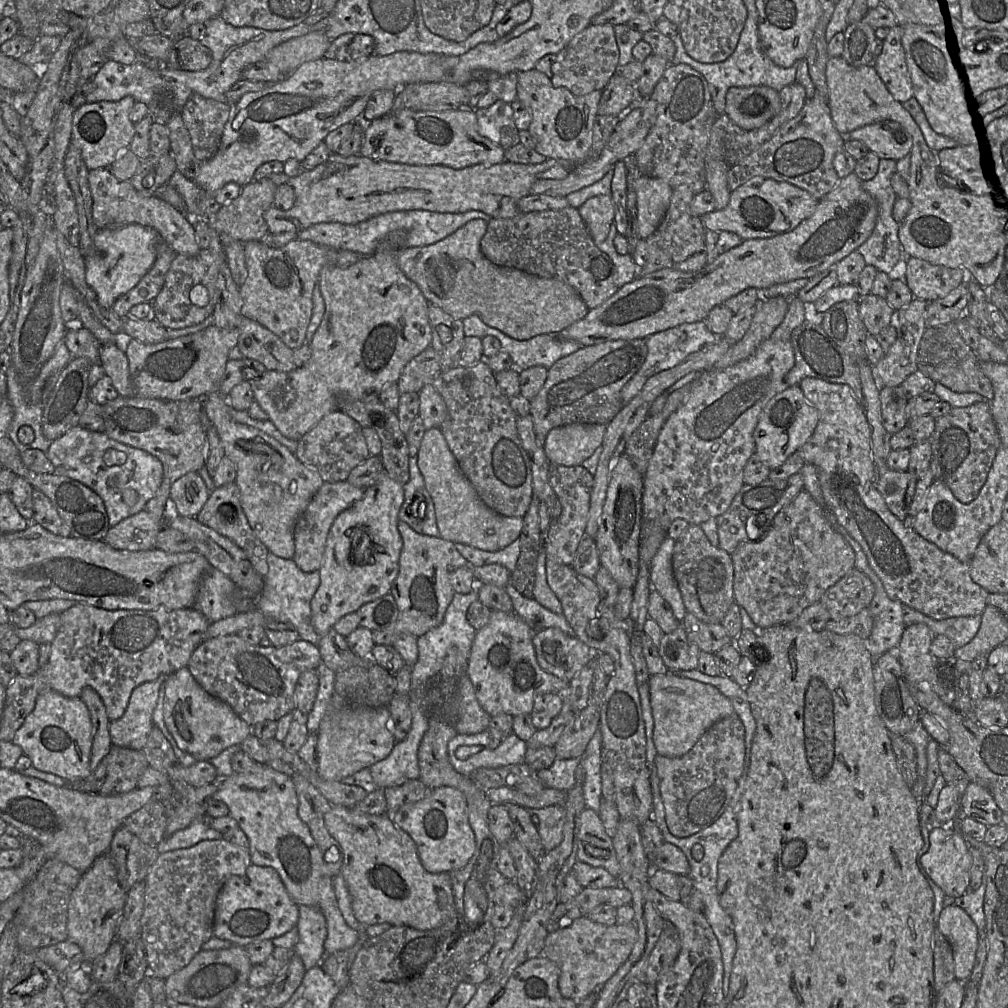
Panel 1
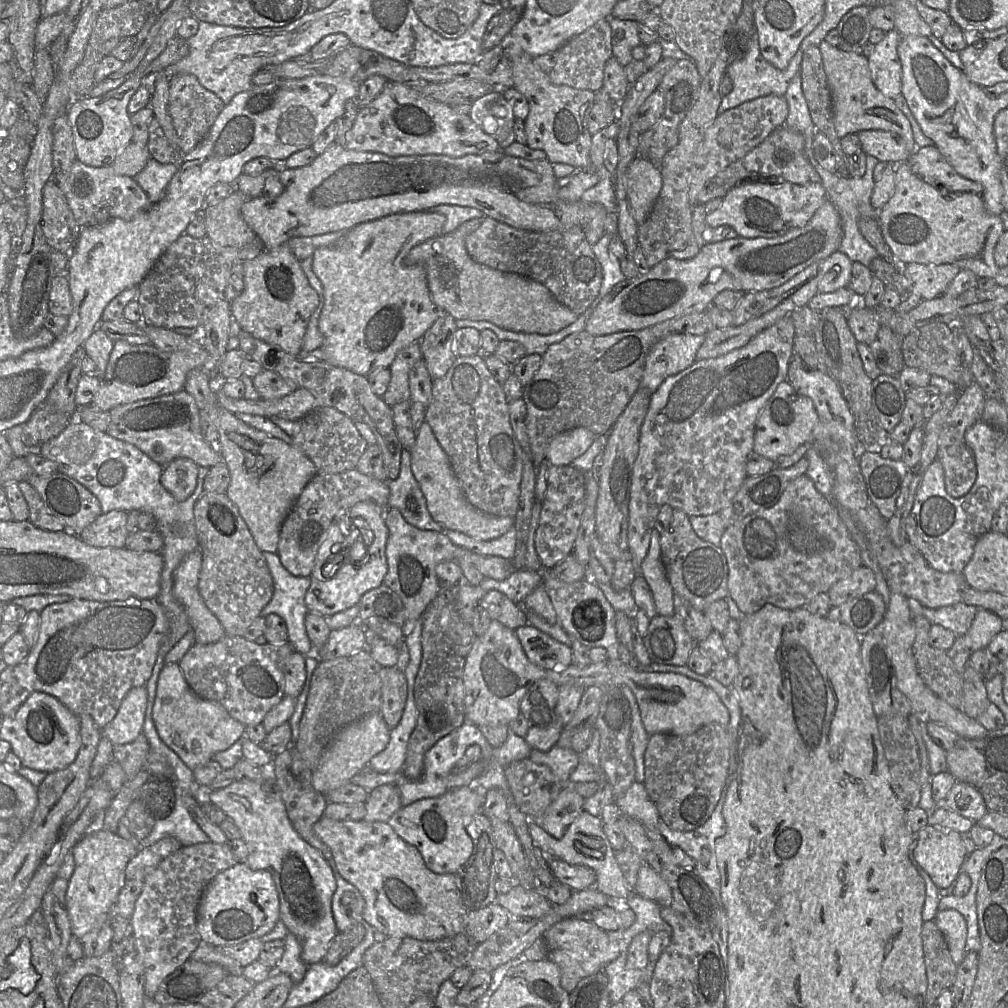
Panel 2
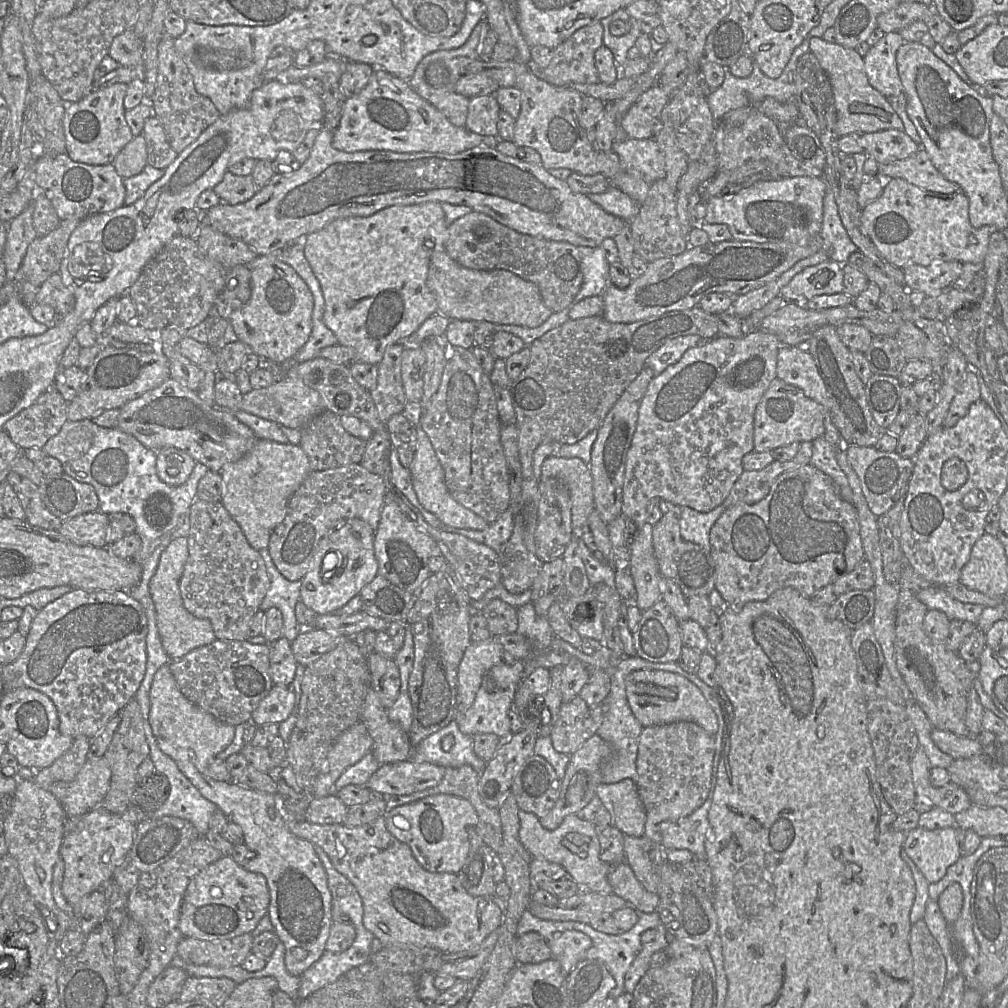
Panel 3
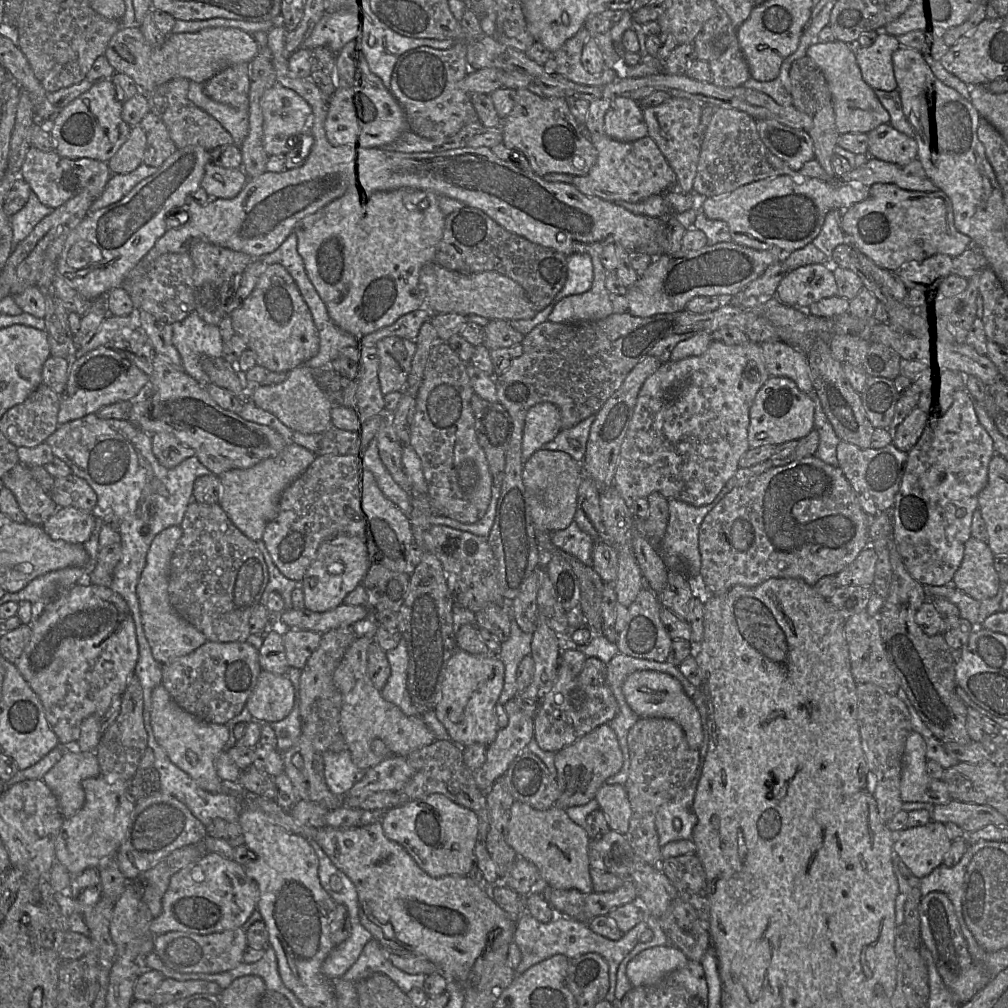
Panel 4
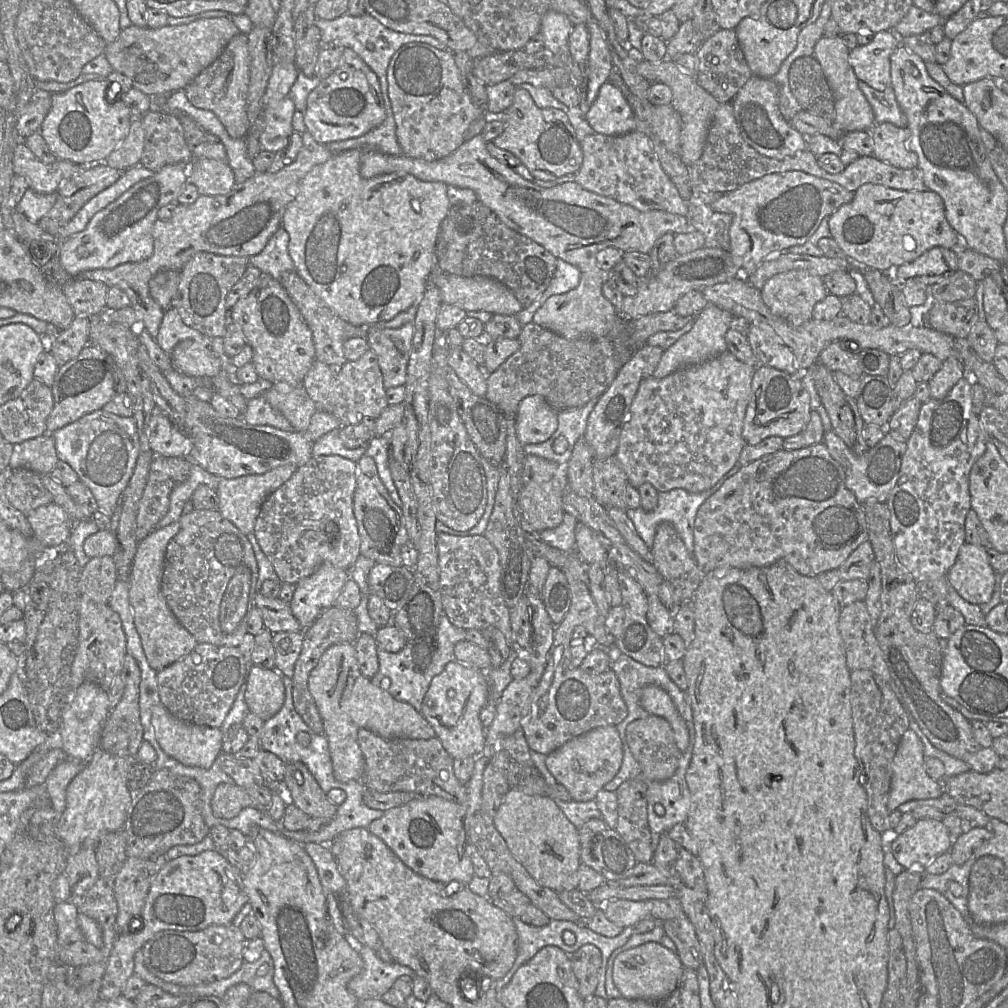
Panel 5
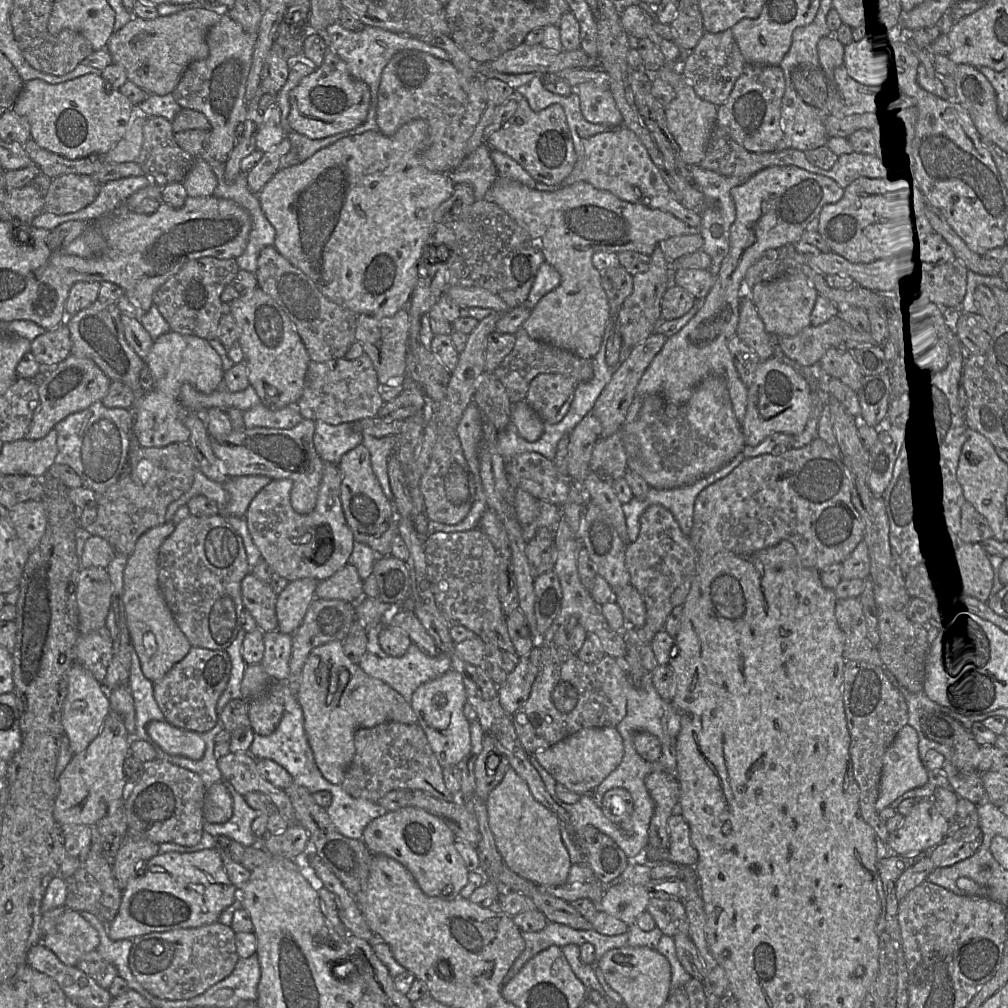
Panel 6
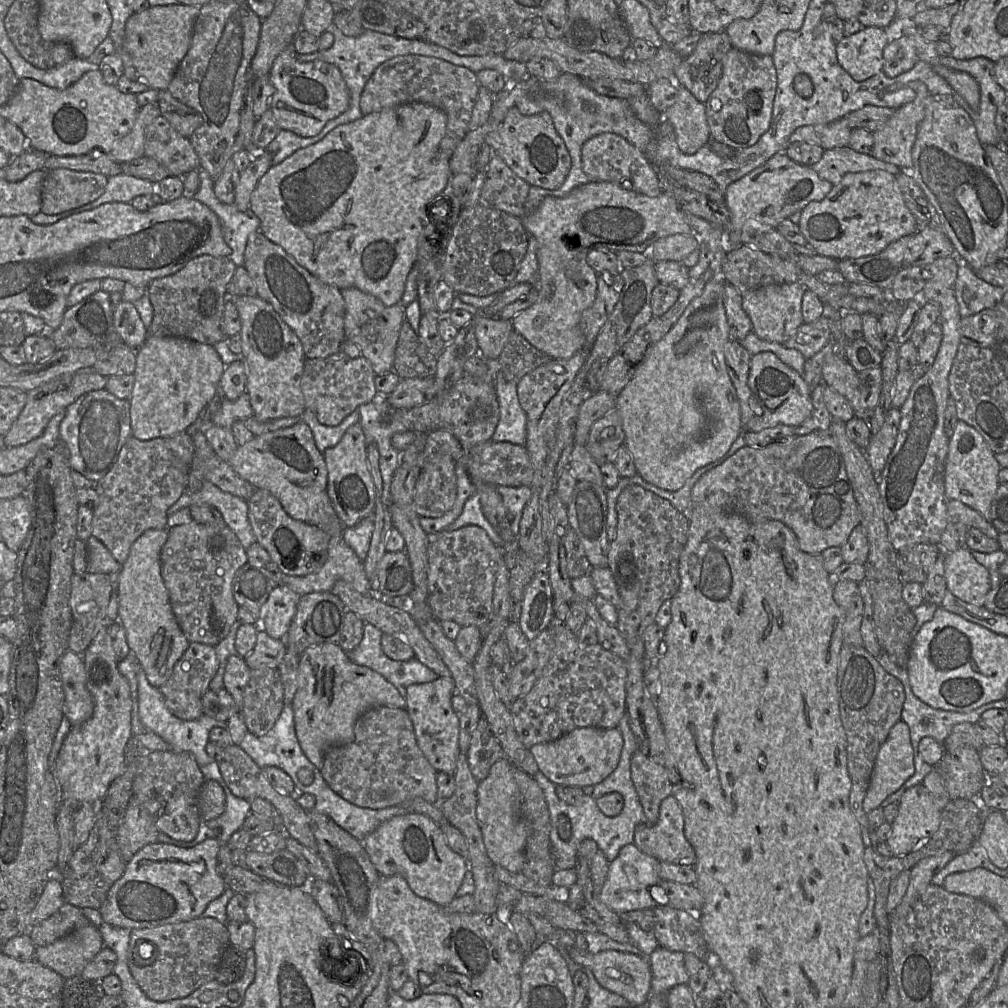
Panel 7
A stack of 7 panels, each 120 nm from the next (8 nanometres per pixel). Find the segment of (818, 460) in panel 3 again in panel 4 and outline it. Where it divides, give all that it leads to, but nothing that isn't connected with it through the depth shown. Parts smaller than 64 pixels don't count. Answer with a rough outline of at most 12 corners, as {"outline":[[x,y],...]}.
{"outline":[[816,392],[814,425],[820,436],[815,456],[838,466],[836,435]]}

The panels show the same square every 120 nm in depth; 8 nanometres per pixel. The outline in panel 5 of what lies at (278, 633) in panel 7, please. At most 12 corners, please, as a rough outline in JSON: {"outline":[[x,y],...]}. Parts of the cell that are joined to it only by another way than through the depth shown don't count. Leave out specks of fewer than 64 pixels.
{"outline":[[323,562],[289,605],[303,628],[334,606],[350,578]]}

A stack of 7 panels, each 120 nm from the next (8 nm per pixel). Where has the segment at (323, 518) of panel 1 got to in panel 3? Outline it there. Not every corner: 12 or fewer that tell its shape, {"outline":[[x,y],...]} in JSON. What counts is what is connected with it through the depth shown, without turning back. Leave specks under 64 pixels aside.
{"outline":[[360,463],[311,470],[267,549],[301,581],[339,520],[376,530],[384,478]]}

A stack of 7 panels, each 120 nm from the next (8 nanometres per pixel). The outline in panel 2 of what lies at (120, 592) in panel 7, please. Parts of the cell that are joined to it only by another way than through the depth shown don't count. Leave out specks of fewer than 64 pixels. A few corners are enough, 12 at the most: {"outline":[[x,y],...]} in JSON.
{"outline":[[201,551],[174,573],[173,591],[189,618],[195,644],[226,633],[199,593]]}

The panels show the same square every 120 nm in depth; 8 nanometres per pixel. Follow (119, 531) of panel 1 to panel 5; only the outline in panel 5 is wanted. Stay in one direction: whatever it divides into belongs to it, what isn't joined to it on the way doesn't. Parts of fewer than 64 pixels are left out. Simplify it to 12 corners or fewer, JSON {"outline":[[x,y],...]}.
{"outline":[[49,503],[27,515],[33,537],[65,548],[75,521]]}

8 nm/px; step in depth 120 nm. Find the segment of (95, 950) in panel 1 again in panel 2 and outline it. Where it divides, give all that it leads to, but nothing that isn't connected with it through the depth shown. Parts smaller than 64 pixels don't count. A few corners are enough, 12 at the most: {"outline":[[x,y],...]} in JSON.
{"outline":[[106,829],[72,848],[74,937],[110,919],[138,850]]}

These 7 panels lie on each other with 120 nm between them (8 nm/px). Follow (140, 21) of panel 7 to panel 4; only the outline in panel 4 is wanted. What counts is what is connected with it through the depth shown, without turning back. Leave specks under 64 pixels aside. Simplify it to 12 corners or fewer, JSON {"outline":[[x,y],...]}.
{"outline":[[122,26],[105,51],[116,73],[151,92],[174,79],[205,83],[260,46],[237,28],[148,43]]}

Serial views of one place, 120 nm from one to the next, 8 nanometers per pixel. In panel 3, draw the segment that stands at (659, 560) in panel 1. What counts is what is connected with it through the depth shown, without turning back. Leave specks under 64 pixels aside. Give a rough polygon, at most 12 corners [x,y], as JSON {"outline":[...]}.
{"outline":[[652,526],[638,528],[629,569],[642,611],[662,599]]}

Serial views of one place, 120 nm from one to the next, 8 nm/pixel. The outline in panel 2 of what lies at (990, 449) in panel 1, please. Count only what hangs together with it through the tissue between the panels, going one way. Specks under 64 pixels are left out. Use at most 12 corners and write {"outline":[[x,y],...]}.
{"outline":[[976,381],[962,389],[940,432],[937,458],[946,491],[967,494],[977,478],[966,445],[986,399]]}

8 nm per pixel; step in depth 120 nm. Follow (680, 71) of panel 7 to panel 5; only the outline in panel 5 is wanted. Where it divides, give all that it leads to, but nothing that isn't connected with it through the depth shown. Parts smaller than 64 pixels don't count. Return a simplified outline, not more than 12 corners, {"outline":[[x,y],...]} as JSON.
{"outline":[[721,28],[695,55],[697,83],[731,103],[753,75],[735,29]]}

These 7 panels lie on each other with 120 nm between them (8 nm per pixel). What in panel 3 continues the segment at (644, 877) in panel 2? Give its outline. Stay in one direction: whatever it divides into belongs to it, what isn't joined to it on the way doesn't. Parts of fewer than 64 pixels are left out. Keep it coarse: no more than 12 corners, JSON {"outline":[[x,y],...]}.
{"outline":[[626,862],[610,866],[613,893],[636,911],[655,912],[647,891]]}

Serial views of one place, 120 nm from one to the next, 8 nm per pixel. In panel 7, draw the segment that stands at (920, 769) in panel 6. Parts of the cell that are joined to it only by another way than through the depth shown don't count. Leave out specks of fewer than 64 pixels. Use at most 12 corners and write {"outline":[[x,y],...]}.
{"outline":[[908,725],[880,747],[863,800],[868,814],[915,772]]}

